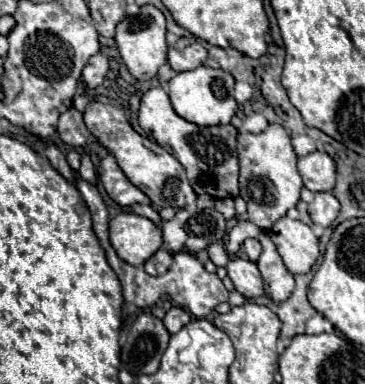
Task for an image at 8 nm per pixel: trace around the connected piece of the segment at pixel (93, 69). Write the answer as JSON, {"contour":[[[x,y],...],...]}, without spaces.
{"contour":[[[97,53],[85,65],[85,69],[83,69],[83,81],[89,87],[97,87],[97,85],[103,83],[107,71],[109,71],[109,57],[105,57],[103,53]]]}

